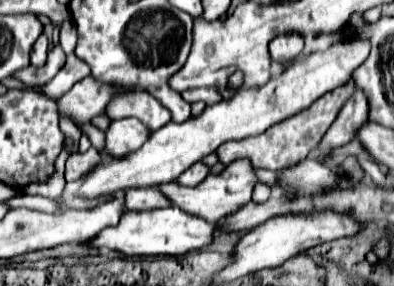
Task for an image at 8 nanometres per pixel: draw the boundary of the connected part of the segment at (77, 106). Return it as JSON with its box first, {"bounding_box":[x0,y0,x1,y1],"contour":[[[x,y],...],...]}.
{"bounding_box":[58,75,136,121],"contour":[[[88,75],[58,99],[58,111],[70,119],[82,117],[82,121],[90,121],[96,115],[104,115],[108,103],[126,91],[136,91],[136,87],[102,83]]]}

